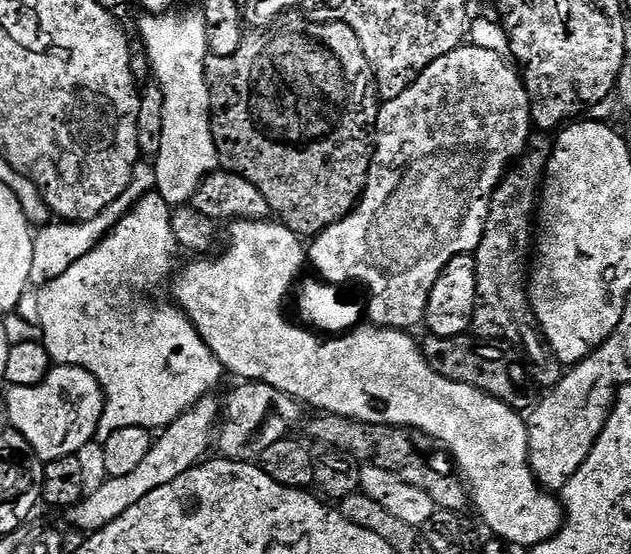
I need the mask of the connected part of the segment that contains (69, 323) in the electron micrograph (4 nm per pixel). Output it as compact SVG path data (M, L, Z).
M157 193L145 196L123 216L110 234L78 259L68 271L37 288L36 292L26 290L16 308L16 315L24 322L38 322L41 342L53 364L84 369L92 373L92 377L96 377L102 386L106 408L100 417L97 433L97 438L102 441L112 437L116 429L169 427L191 405L207 398L210 390L224 376L222 363L212 354L210 346L190 324L185 313L165 315L152 300L142 296L153 287L160 286L166 278L167 282L175 270L174 251L179 250L179 245L172 233L171 210L170 204L163 202Z

